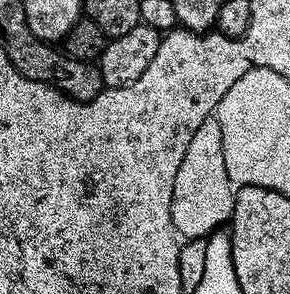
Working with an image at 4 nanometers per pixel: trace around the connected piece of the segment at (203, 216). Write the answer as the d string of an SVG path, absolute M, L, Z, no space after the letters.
M211 115L195 130L183 162L179 164L172 191L173 227L184 239L204 238L232 219L235 200L235 188L225 168L221 126L216 115Z

